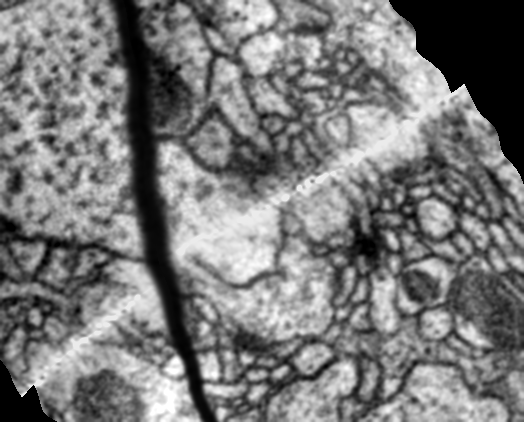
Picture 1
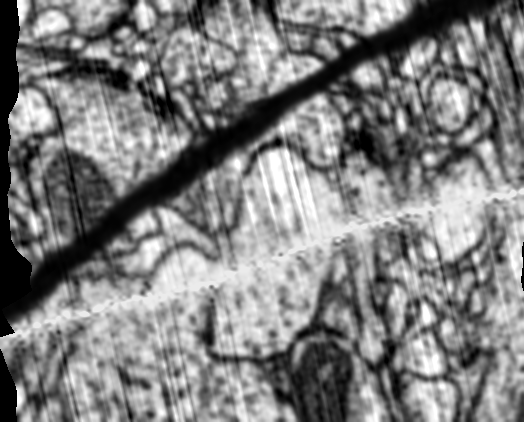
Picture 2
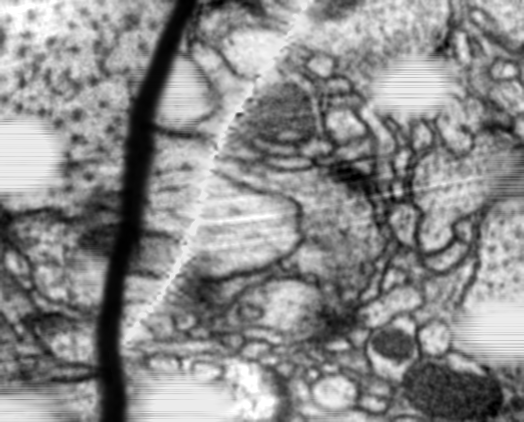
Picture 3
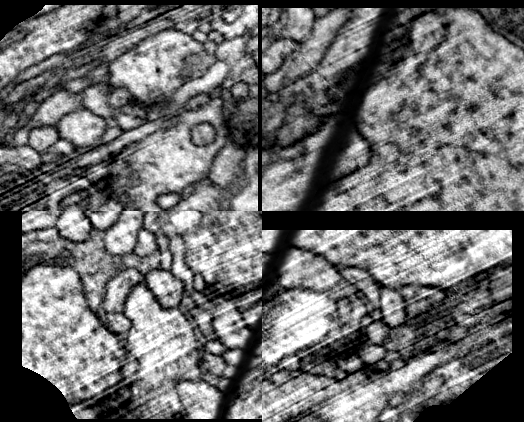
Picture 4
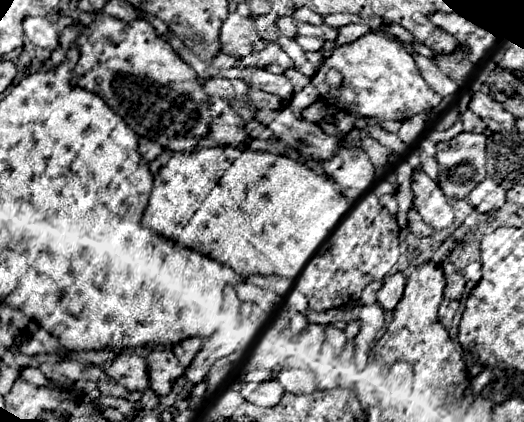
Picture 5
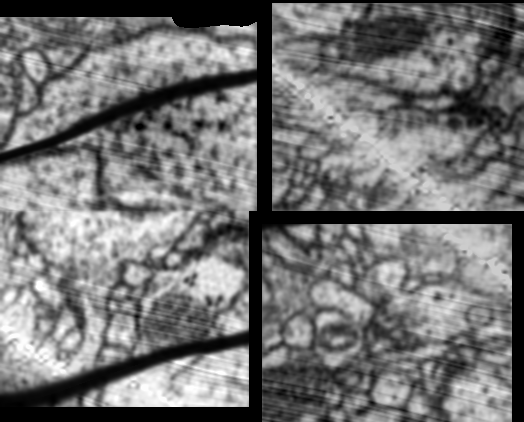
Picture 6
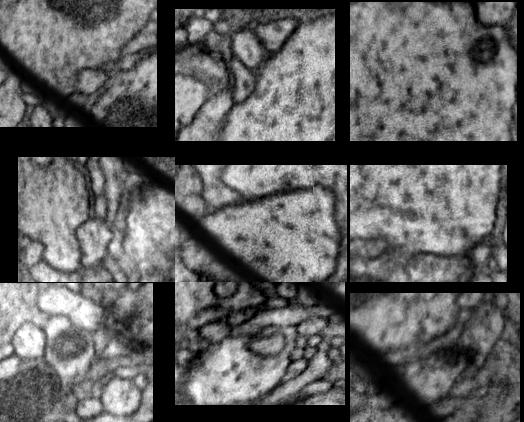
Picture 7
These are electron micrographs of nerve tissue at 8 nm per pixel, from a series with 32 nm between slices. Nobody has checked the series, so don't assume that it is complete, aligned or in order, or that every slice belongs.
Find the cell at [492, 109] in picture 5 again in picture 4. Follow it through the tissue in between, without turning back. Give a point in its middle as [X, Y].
[64, 101]

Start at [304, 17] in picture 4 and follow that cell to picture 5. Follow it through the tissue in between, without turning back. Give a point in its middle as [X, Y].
[238, 39]

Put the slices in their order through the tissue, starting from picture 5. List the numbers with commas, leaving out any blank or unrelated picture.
5, 2, 1, 3, 7, 6, 4

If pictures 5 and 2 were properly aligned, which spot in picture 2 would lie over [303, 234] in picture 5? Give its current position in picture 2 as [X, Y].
[285, 194]

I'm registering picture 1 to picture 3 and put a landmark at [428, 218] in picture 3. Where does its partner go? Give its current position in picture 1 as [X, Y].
[323, 383]

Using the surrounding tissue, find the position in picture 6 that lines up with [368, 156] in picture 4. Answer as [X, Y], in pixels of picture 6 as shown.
[91, 150]

